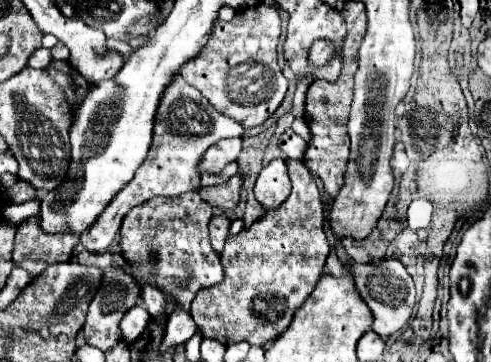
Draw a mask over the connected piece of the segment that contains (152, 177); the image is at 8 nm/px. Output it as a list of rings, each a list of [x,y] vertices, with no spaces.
[[[175,76],[171,86],[165,90],[157,118],[155,118],[155,134],[153,134],[153,146],[149,150],[149,156],[135,172],[135,178],[111,200],[111,204],[103,210],[103,214],[97,218],[97,222],[91,226],[87,234],[87,250],[89,252],[103,252],[113,242],[115,234],[119,232],[121,218],[133,208],[139,206],[153,196],[181,196],[183,192],[199,190],[199,170],[197,164],[203,156],[203,152],[219,142],[221,138],[233,138],[243,136],[243,126],[223,114],[219,114],[211,104],[207,104],[207,98],[189,86],[181,76]]]

